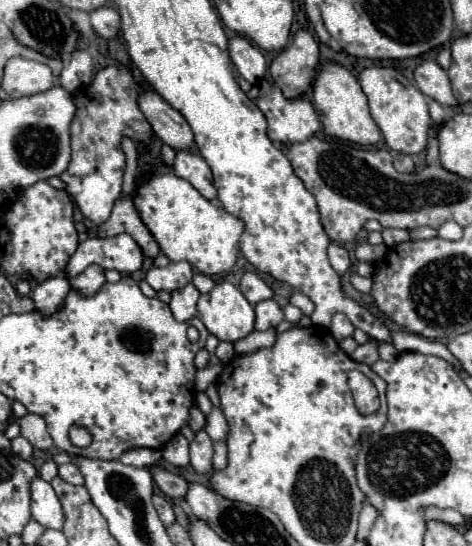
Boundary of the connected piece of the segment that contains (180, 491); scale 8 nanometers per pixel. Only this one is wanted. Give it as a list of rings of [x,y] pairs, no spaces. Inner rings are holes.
[[[159,465],[151,467],[151,473],[153,473],[153,479],[155,479],[157,487],[159,487],[167,497],[171,497],[173,501],[181,501],[181,499],[185,497],[189,483],[187,483],[183,477],[175,475],[175,473],[167,471],[165,467],[159,467]]]

